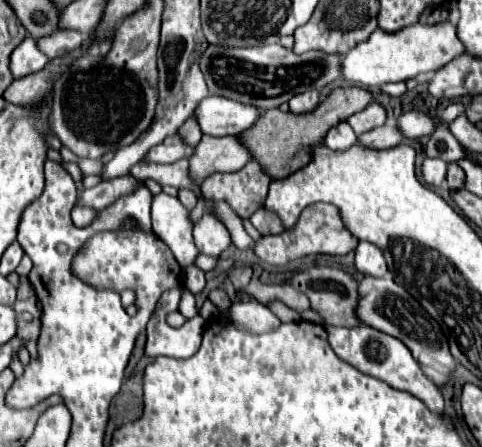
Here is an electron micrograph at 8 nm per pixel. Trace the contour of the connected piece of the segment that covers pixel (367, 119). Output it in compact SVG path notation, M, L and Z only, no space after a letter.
M372 101L372 103L370 103L366 109L362 109L360 113L348 117L348 123L350 123L350 127L354 129L356 135L362 135L362 133L366 133L366 131L372 131L372 129L384 125L384 121L386 121L386 111L384 111L384 107L382 107L380 103L376 103L376 101Z

